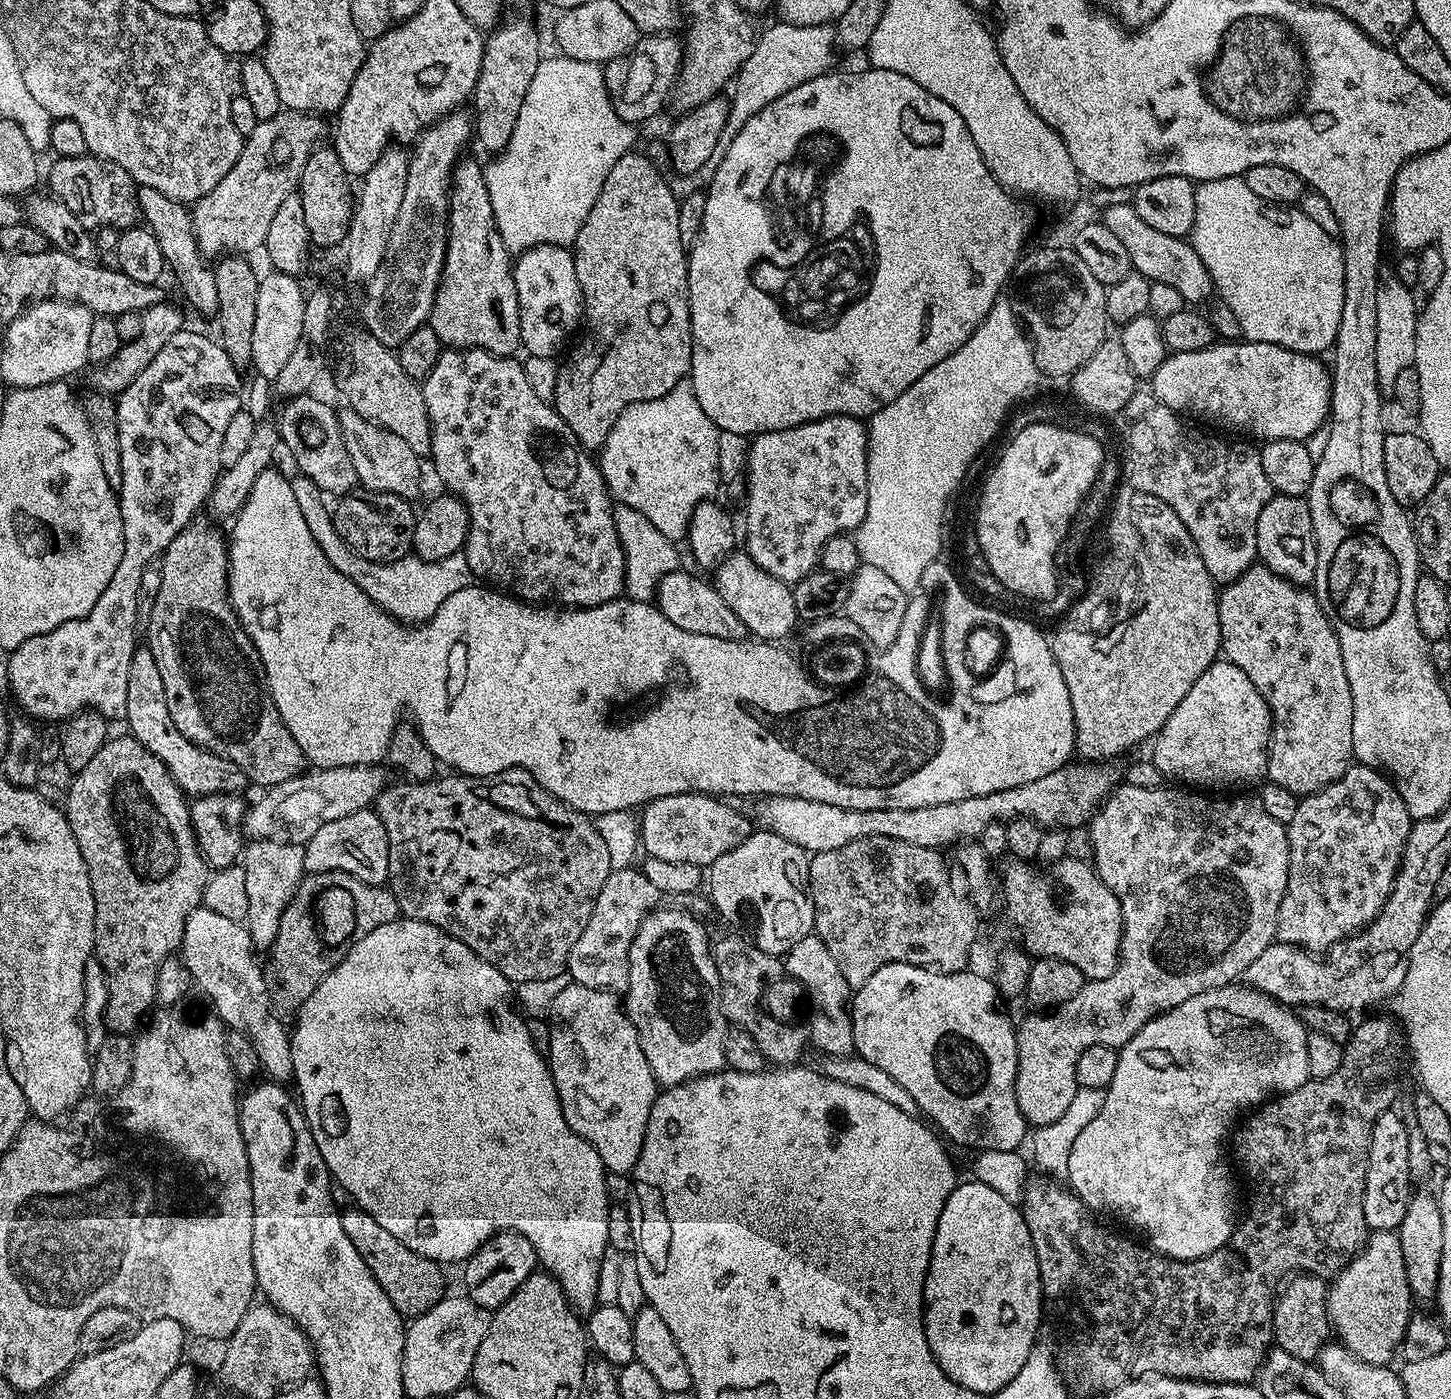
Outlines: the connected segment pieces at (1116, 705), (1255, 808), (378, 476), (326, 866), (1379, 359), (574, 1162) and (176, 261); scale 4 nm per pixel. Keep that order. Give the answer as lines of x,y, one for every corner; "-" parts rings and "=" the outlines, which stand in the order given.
1145,494
1140,496
1140,500
1136,500
1136,524
1140,524
1140,532
1144,532
1144,558
1138,562
1140,592
1144,595
1144,601
1141,602
1136,617
1121,630
1120,637
1110,641
1109,644
1105,644
1105,641
1100,638
1096,642
1084,642
1079,640
1077,635
1058,634
1055,631
1050,636
1052,653
1062,670
1062,678
1066,678
1066,690
1070,690
1070,706
1074,710
1074,726
1076,727
1075,755
1084,762
1112,762
1117,759
1115,756
1130,751
1135,744
1140,744
1143,740
1151,741
1166,722
1166,718
1170,718
1170,714
1174,714
1178,702
1182,702
1182,698
1186,698
1186,694
1190,694
1190,686
1194,686
1194,682
1198,682
1198,678
1202,678
1204,671
1215,662
1222,652
1220,619
1218,618
1218,584
1206,570
1206,562
1202,562
1186,526
1182,526
1182,518
1178,518
1178,514
1174,514
1174,510
1170,510
1170,506
1166,506
1166,502
1162,502
1162,498
1154,498
1154,494
=
1127,782
1121,783
1119,787
1113,791
1112,795
1100,805
1100,809
1096,811
1090,823
1087,825
1088,840
1092,843
1091,863
1094,865
1097,876
1100,877
1106,887
1116,895
1122,910
1122,922
1124,929
1122,930
1122,938
1120,939
1120,955
1116,962
1114,974
1110,974
1110,978
1102,978
1101,980
1089,980
1085,983
1082,990
1078,990
1078,994
1074,994
1074,998
1070,998
1070,1002
1060,1005
1058,1008
1045,1011
1043,1014
1032,1014
1036,1016
1028,1016
1024,1021
1019,1021
1016,1030
1016,1041
1018,1042
1018,1074
1016,1075
1016,1101
1018,1102
1018,1110
1022,1110
1024,1119
1029,1125
1041,1128
1050,1122
1055,1122
1064,1111
1066,1106
1070,1106
1070,1101
1074,1099
1074,1094
1078,1087
1076,1075
1074,1074
1074,1066
1078,1066
1078,1058
1082,1055
1082,1050
1086,1050
1086,1046
1094,1046
1095,1044
1110,1044
1113,1046
1123,1046
1127,1044
1130,1038
1134,1038
1134,1034
1138,1034
1138,1030
1142,1030
1142,1026
1146,1022
1150,1022
1154,1017
1159,1016
1161,1012
1170,1010
1174,1006
1182,1006
1182,1002
1186,1002
1186,998
1194,998
1194,994
1202,994
1206,990
1214,990
1215,988
1225,988
1228,984
1239,981
1244,975
1246,966
1250,966
1250,962
1254,962
1254,958
1258,958
1258,954
1262,954
1262,950
1266,950
1266,946
1270,946
1276,940
1276,923
1278,922
1278,910
1282,906
1282,898
1286,894
1286,882
1288,881
1288,829
1282,822
1270,818
1269,812
1262,807
1262,802
1255,796
1240,796
1244,794
1232,794
1229,800
1219,800
1219,795
1205,794
1200,790
1185,790
1180,786
1161,786
1158,788
1147,788
1146,786
1134,786
=
341,407
338,415
342,426
342,438
346,442
346,450
350,450
350,458
354,462
357,481
367,491
389,492
395,496
401,496
406,501
415,501
415,496
420,492
421,457
416,456
414,450
410,450
410,446
406,446
406,442
402,442
402,438
398,438
398,434
390,434
390,430
371,424
368,420
363,420
353,408
=
371,807
346,814
346,818
334,818
334,822
326,822
318,834
306,841
302,851
305,873
345,872
362,883
377,885
387,881
390,867
388,835
386,826
382,826
382,818
=
1381,265
1378,286
1375,290
1375,309
1377,311
1377,341
1375,342
1375,365
1378,369
1378,380
1383,393
1390,394
1394,381
1402,370
1413,367
1417,342
1417,322
1419,320
1418,304
1413,298
1413,291
1397,278
1395,267
=
398,918
394,922
386,922
382,926
378,926
345,951
344,956
322,978
321,984
310,994
310,998
306,999
300,1011
296,1013
294,1023
296,1023
296,1029
294,1027
291,1029
290,1039
292,1041
292,1057
294,1058
294,1074
292,1078
295,1091
298,1093
298,1103
304,1109
304,1117
308,1120
310,1130
314,1134
314,1142
326,1162
328,1175
332,1177
339,1187
341,1184
356,1199
353,1200
355,1207
362,1209
366,1214
370,1214
374,1218
374,1222
378,1222
378,1226
382,1226
382,1230
390,1230
390,1234
394,1234
394,1238
398,1238
398,1242
402,1242
410,1250
414,1250
418,1254
422,1254
426,1258
435,1260
444,1266
449,1266
448,1264
454,1263
455,1260
457,1262
467,1260
497,1232
517,1232
522,1234
522,1238
526,1238
526,1242
530,1242
534,1246
539,1267
560,1283
568,1303
576,1309
577,1313
587,1314
596,1307
598,1303
596,1295
600,1292
600,1267
604,1264
604,1251
609,1251
610,1248
608,1242
608,1209
610,1201
606,1194
606,1182
604,1181
606,1169
602,1158
598,1158
598,1150
594,1150
594,1146
590,1146
590,1142
586,1142
586,1138
578,1135
570,1126
570,1122
566,1122
566,1118
560,1115
560,1100
554,1095
552,1086
552,1069
548,1067
547,1059
542,1055
541,1049
540,1052
536,1049
536,1044
532,1041
532,1032
524,1025
526,1023
525,1017
514,1007
514,985
497,968
490,966
490,962
486,962
486,958
474,954
474,950
470,950
470,946
466,946
448,932
443,932
437,924
=
140,188
138,195
143,223
151,228
154,238
158,238
158,246
162,248
167,267
176,275
189,306
204,316
215,317
220,308
218,286
214,283
214,271
200,252
196,236
192,233
191,211
177,200
166,198
166,194
158,194
158,190
153,188

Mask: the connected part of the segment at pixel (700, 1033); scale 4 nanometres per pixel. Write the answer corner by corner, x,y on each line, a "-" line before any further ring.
657,907
655,912
649,912
648,917
642,922
634,942
630,946
630,958
628,959
628,990
626,993
626,1011
630,1022
638,1030
638,1038
642,1046
642,1054
646,1054
646,1062
650,1062
650,1070
654,1074
657,1085
671,1086
674,1084
684,1084
688,1080
694,1080
698,1076
709,1076
712,1072
719,1072
725,1067
724,1043
726,1034
730,1027
730,1021
724,1015
724,1008
720,1004
720,979
716,963
712,957
713,945
708,944
708,936
704,933
704,928
688,912
683,912
680,908

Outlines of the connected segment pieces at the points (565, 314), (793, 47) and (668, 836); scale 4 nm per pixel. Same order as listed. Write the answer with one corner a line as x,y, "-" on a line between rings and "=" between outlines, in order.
559,244
527,248
515,257
512,277
518,294
523,351
530,356
555,357
584,315
584,295
578,286
575,255
=
776,22
776,25
770,27
768,30
761,31
761,34
757,37
756,46
754,48
754,53
750,54
750,58
743,63
743,66
740,68
740,71
737,73
732,91
734,90
733,96
730,96
729,101
729,110
728,118
726,122
727,128
736,128
736,124
740,124
740,127
746,124
746,122
758,114
759,110
762,110
762,107
769,105
770,102
774,102
776,98
780,98
782,94
786,94
787,91
794,89
796,86
800,86
803,82
810,81
814,77
822,76
824,73
829,71
833,67
834,60
834,50
836,51
837,39
835,33
835,27
829,24
815,24
814,26
798,26
797,24
785,24
783,22
=
703,792
674,794
666,798
648,801
647,804
643,805
638,816
640,842
643,851
648,856
663,858
666,862
690,862
701,869
714,863
718,858
722,858
722,854
727,854
729,850
734,850
734,846
746,842
746,838
752,835
754,831
753,821
751,819
748,821
738,809
731,808
728,804
731,803

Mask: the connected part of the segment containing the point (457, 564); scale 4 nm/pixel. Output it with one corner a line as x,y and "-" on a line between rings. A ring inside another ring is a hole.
301,475
295,477
294,487
298,506
302,506
302,514
306,518
306,526
310,526
310,534
314,534
314,542
322,546
330,566
346,574
346,578
353,580
368,595
369,600
374,601
382,611
396,617
397,621
419,626
435,614
438,606
442,606
442,602
446,602
450,594
473,583
474,577
463,551
441,560
422,560
415,554
406,555
389,564
363,560
359,554
351,552
346,542
342,542
342,538
336,533
325,493
321,492
318,486
314,486
310,478

